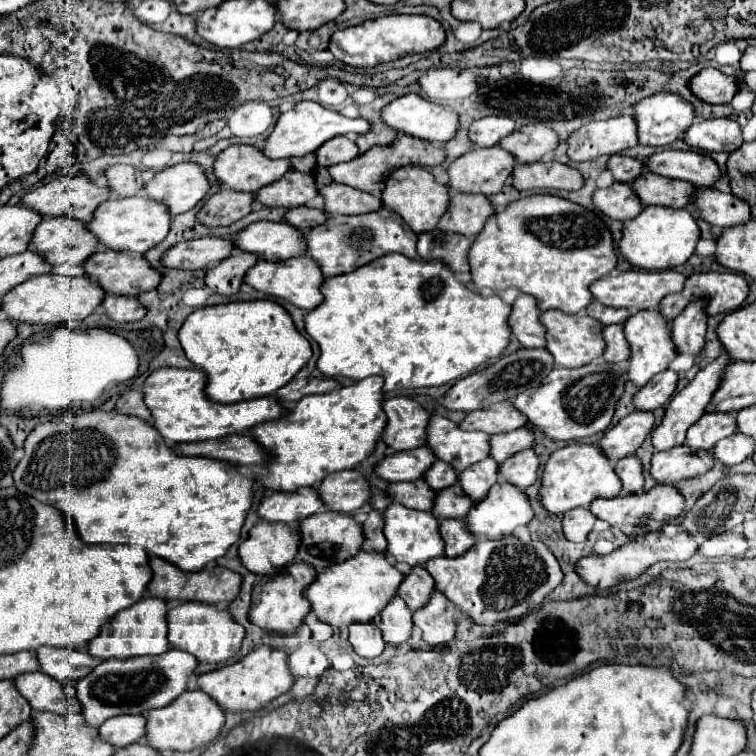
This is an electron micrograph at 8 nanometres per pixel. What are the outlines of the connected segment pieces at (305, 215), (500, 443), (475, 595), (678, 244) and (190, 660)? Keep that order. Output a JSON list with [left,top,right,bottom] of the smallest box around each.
[[284,207,326,231],[490,427,534,463],[426,535,562,625],[618,207,700,271],[74,649,196,727]]

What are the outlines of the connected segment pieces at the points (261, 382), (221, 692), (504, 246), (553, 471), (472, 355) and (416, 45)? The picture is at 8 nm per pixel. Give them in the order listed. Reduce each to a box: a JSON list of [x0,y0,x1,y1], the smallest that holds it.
[[178,301,312,403],[198,645,294,713],[468,195,618,315],[538,443,620,513],[304,253,510,393],[330,15,446,67]]

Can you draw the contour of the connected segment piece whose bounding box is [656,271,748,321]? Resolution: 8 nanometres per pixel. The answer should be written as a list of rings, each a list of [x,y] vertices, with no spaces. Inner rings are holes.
[[[692,273],[686,283],[684,289],[680,293],[670,293],[668,297],[664,297],[664,301],[660,301],[660,305],[656,307],[666,321],[672,321],[676,315],[680,315],[680,311],[684,311],[684,307],[694,301],[694,299],[706,299],[704,311],[708,315],[718,315],[718,313],[730,313],[734,309],[738,309],[748,297],[748,283],[742,275],[738,273]]]

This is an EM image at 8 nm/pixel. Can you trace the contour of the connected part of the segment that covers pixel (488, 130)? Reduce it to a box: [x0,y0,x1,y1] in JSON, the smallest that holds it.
[468,117,516,147]

